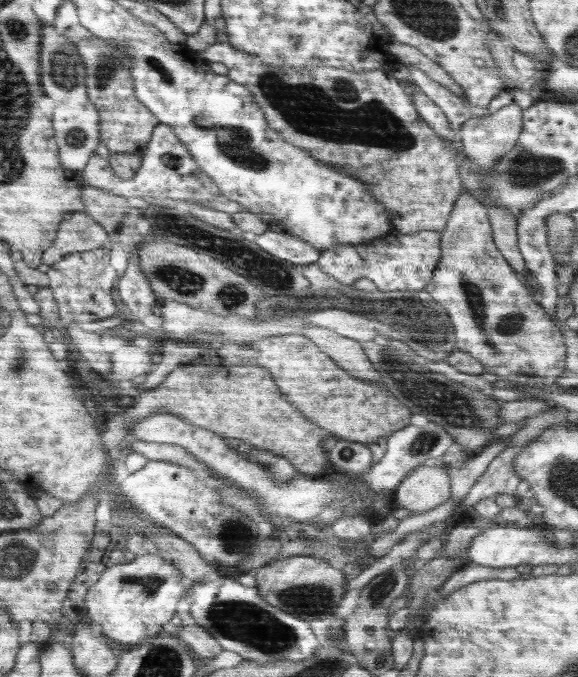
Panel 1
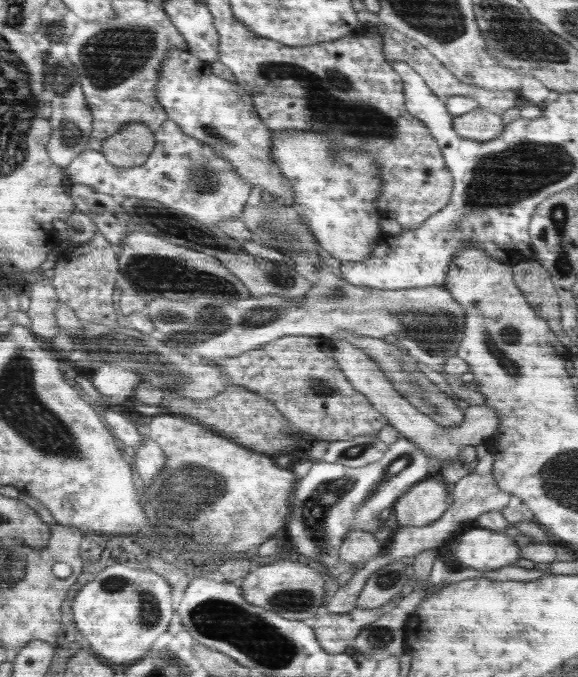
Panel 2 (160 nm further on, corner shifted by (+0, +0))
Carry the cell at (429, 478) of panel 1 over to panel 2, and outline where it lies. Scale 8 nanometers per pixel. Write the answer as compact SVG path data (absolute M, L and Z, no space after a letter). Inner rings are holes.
M431 475L413 484L392 506L398 526L424 526L438 520L446 512L446 496L449 493L450 486L438 475Z

